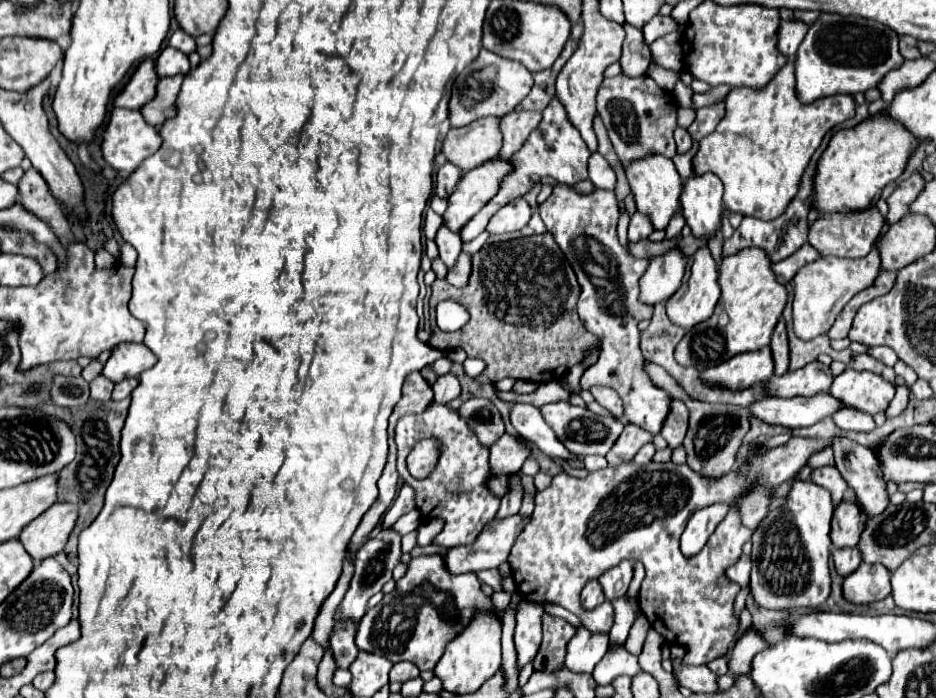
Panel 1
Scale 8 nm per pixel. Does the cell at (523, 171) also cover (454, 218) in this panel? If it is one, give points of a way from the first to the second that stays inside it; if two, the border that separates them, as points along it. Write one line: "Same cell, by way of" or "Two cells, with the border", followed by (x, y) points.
Two cells, with the border (459, 233), (460, 228), (472, 216), (475, 216), (486, 204), (490, 203), (490, 200), (498, 193), (506, 176), (509, 176), (514, 171), (511, 159)

